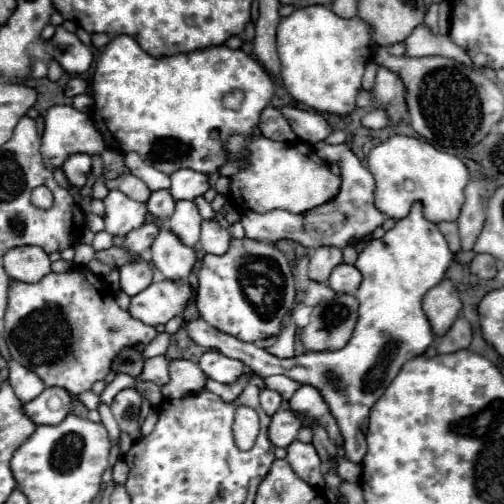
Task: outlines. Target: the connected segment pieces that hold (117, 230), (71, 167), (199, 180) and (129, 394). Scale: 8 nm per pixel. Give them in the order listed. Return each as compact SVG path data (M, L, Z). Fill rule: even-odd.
M110 190L108 196L104 198L104 206L106 206L104 212L106 230L112 236L124 236L146 222L146 206L130 200L120 190Z
M72 154L66 158L64 162L64 172L70 180L72 186L76 188L82 188L90 176L90 170L92 170L92 158L88 154Z
M178 170L170 176L170 180L170 192L176 200L196 200L198 196L204 196L206 190L210 190L208 176L196 170Z
M128 388L118 392L110 406L120 430L134 440L140 438L140 402L142 402L140 392L134 388Z

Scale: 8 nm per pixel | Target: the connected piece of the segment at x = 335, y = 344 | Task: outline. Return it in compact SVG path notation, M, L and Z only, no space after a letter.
M336 294L332 302L318 304L310 324L302 328L300 340L308 352L340 350L350 340L358 322L358 300L350 294Z

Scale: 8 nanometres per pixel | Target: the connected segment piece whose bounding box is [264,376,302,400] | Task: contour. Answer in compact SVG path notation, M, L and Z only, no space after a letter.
M268 376L268 378L264 378L264 382L266 382L266 386L268 386L268 388L272 388L272 390L280 392L284 400L290 400L290 398L292 398L292 394L302 386L300 382L296 382L296 380L292 380L292 378L288 378L288 376Z

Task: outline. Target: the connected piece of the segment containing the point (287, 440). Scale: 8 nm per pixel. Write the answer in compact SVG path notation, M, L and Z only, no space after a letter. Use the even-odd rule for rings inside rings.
M280 410L272 416L272 424L268 428L268 438L274 446L286 448L296 440L300 428L302 428L302 420L294 410Z

